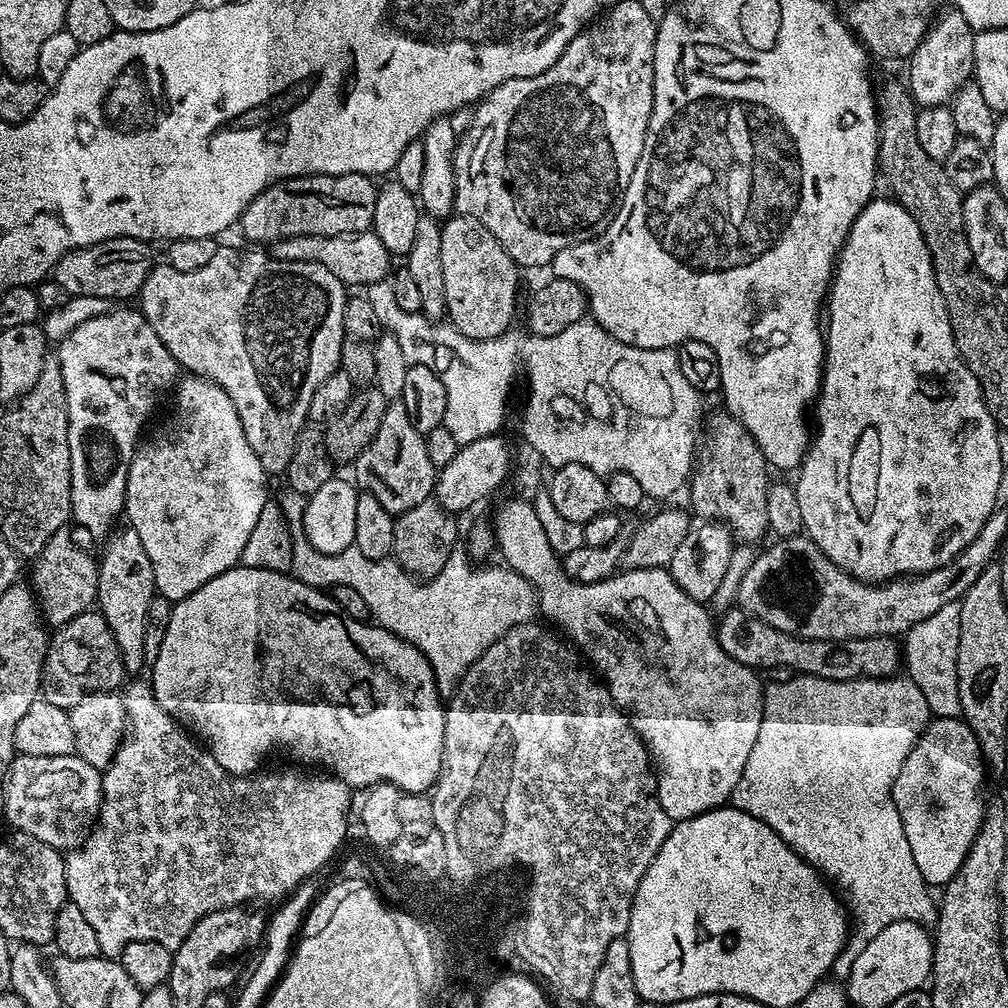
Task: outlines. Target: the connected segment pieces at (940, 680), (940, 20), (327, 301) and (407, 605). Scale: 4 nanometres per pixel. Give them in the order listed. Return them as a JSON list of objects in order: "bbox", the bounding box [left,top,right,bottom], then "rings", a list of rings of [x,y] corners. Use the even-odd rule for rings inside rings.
[{"bbox":[902,603,960,718],"rings":[[[959,603],[942,606],[930,618],[922,618],[902,637],[902,664],[909,680],[922,690],[929,713],[936,718],[960,716],[958,698],[958,630],[960,629]]]},{"bbox":[906,10,976,108],"rings":[[[944,10],[933,19],[922,42],[906,60],[908,64],[906,87],[920,108],[947,105],[952,95],[973,79],[975,37],[976,33],[972,31],[970,22],[966,22],[966,18],[962,18],[958,11]]]},{"bbox":[138,246,348,474],"rings":[[[220,246],[217,247],[214,258],[210,258],[210,263],[202,266],[202,270],[190,270],[189,272],[174,270],[167,262],[157,263],[150,270],[146,282],[140,288],[138,308],[144,313],[146,322],[150,322],[150,326],[154,326],[154,334],[158,334],[158,338],[162,338],[166,350],[170,350],[177,365],[185,373],[204,376],[210,382],[222,386],[222,390],[226,390],[226,394],[230,394],[230,402],[234,402],[234,410],[238,410],[238,418],[242,418],[242,430],[246,430],[246,442],[250,442],[250,450],[254,450],[254,454],[258,454],[258,462],[262,462],[264,471],[269,474],[275,474],[275,472],[284,474],[288,470],[290,454],[294,454],[294,442],[300,431],[306,427],[310,398],[314,398],[314,390],[318,390],[320,383],[326,378],[330,378],[330,374],[334,374],[340,367],[340,355],[346,339],[344,307],[348,296],[345,284],[334,274],[330,274],[330,270],[326,270],[326,266],[314,262],[274,260],[267,251],[252,251],[256,252],[247,252],[244,248]]]},{"bbox":[241,490,537,697],"rings":[[[284,490],[281,494],[280,508],[274,500],[265,503],[258,516],[258,523],[243,548],[241,556],[243,565],[248,568],[270,569],[271,572],[287,573],[290,570],[291,575],[311,588],[332,590],[335,586],[350,586],[351,589],[355,589],[368,605],[369,614],[375,623],[386,631],[393,632],[398,638],[410,642],[428,659],[436,675],[436,685],[441,697],[451,697],[461,678],[468,673],[471,664],[495,640],[502,638],[514,625],[529,623],[535,617],[532,615],[537,615],[536,589],[530,581],[507,566],[475,568],[471,564],[473,561],[469,553],[464,550],[460,550],[461,552],[453,550],[444,569],[437,576],[425,579],[423,582],[411,576],[401,564],[396,563],[395,559],[366,558],[366,554],[362,554],[362,550],[354,546],[338,554],[322,554],[322,550],[314,550],[314,546],[310,546],[310,538],[306,538],[304,511],[307,505],[307,496],[291,490]]]}]

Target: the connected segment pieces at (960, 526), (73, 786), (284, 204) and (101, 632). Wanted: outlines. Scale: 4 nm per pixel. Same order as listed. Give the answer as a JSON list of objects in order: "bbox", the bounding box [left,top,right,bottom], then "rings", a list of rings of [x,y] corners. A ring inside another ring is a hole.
[{"bbox":[794,199,1006,582],"rings":[[[895,199],[869,200],[846,242],[836,257],[836,270],[832,273],[832,283],[828,289],[826,301],[826,335],[824,338],[824,377],[820,379],[820,394],[814,405],[814,435],[811,437],[804,461],[800,464],[794,487],[798,494],[798,506],[802,509],[803,531],[808,539],[813,540],[846,574],[865,582],[883,582],[902,576],[915,576],[921,572],[938,570],[953,560],[982,530],[986,518],[997,511],[996,499],[1000,496],[1000,483],[1006,476],[1002,458],[998,458],[998,434],[1001,429],[986,406],[978,378],[964,364],[954,334],[950,326],[950,314],[946,310],[944,295],[938,290],[934,278],[934,266],[930,250],[918,230],[918,222],[910,218],[906,209],[897,204]]]},{"bbox":[2,754,104,850],"rings":[[[75,754],[46,758],[17,755],[2,784],[4,816],[13,824],[11,827],[57,850],[71,850],[83,844],[97,823],[100,803],[104,801],[101,769]]]},{"bbox":[238,176,378,246],"rings":[[[295,176],[271,184],[246,206],[238,228],[256,246],[271,246],[286,236],[341,236],[347,232],[366,232],[374,218],[378,184],[371,176]]]},{"bbox":[40,610,126,710],"rings":[[[99,610],[78,614],[78,618],[59,625],[51,633],[40,679],[42,699],[50,702],[50,706],[70,710],[90,694],[119,689],[125,683],[124,679],[126,673],[118,642],[114,642],[114,634],[110,634],[110,626]]]}]

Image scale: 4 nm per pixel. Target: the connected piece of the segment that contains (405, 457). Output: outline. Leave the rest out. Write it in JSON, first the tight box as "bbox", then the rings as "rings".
{"bbox":[354,399,438,514],"rings":[[[403,399],[391,401],[382,414],[382,426],[378,426],[378,434],[362,450],[362,454],[354,461],[356,480],[354,484],[360,492],[369,492],[386,506],[386,510],[399,514],[406,510],[414,510],[418,502],[426,502],[436,491],[438,469],[430,462],[426,452],[425,433],[414,430],[410,422],[410,414],[406,414]]]}

